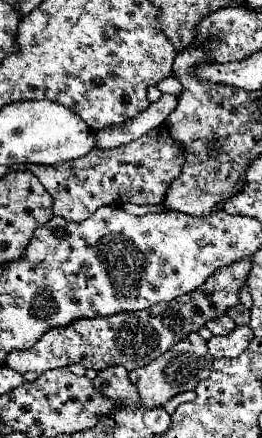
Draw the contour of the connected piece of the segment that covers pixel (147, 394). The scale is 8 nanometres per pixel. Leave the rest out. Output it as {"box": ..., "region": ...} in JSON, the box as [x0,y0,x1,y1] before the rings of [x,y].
{"box":[129,332,215,408],"region":[[[195,332],[195,334],[189,334],[185,340],[181,340],[179,344],[175,344],[171,350],[167,350],[167,354],[163,354],[149,366],[133,370],[129,374],[129,380],[139,392],[141,408],[159,408],[159,406],[165,406],[165,402],[169,402],[173,396],[187,390],[195,390],[197,384],[211,374],[213,360],[215,358],[207,352],[205,340]]]}

